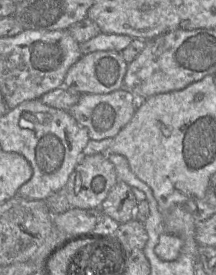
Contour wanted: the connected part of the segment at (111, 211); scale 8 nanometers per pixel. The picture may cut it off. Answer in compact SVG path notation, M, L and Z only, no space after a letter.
M118 181L108 193L100 209L103 214L121 224L135 217L137 204L132 187L123 181Z

